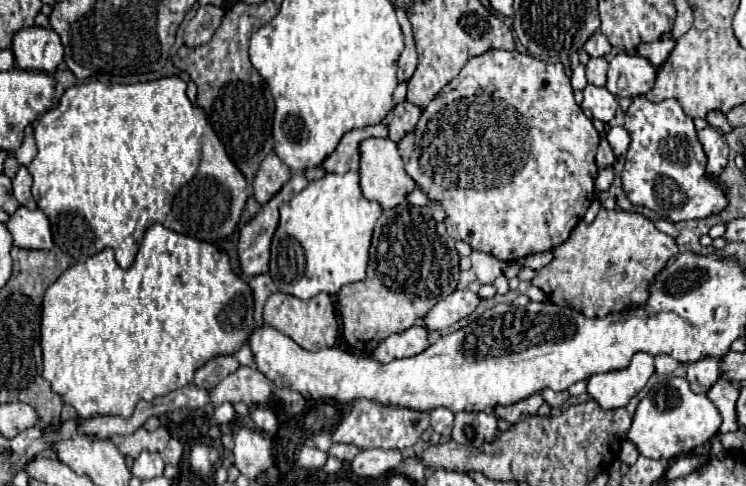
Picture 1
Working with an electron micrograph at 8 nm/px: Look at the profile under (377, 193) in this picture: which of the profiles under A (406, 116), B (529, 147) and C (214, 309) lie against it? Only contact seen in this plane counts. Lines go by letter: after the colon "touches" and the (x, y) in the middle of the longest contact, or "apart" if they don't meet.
A: touches (392, 141)
B: touches (405, 168)
C: apart

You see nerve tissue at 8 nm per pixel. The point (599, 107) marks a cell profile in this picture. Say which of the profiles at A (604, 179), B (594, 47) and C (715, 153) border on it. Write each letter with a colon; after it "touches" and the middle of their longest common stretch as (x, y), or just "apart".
A: apart
B: apart
C: apart

